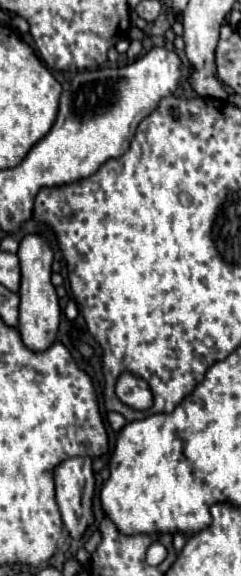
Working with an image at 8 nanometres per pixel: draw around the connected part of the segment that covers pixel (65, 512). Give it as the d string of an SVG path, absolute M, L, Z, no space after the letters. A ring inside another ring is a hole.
M72 457L60 463L54 471L56 501L62 521L72 539L80 539L94 523L94 471L88 457Z

